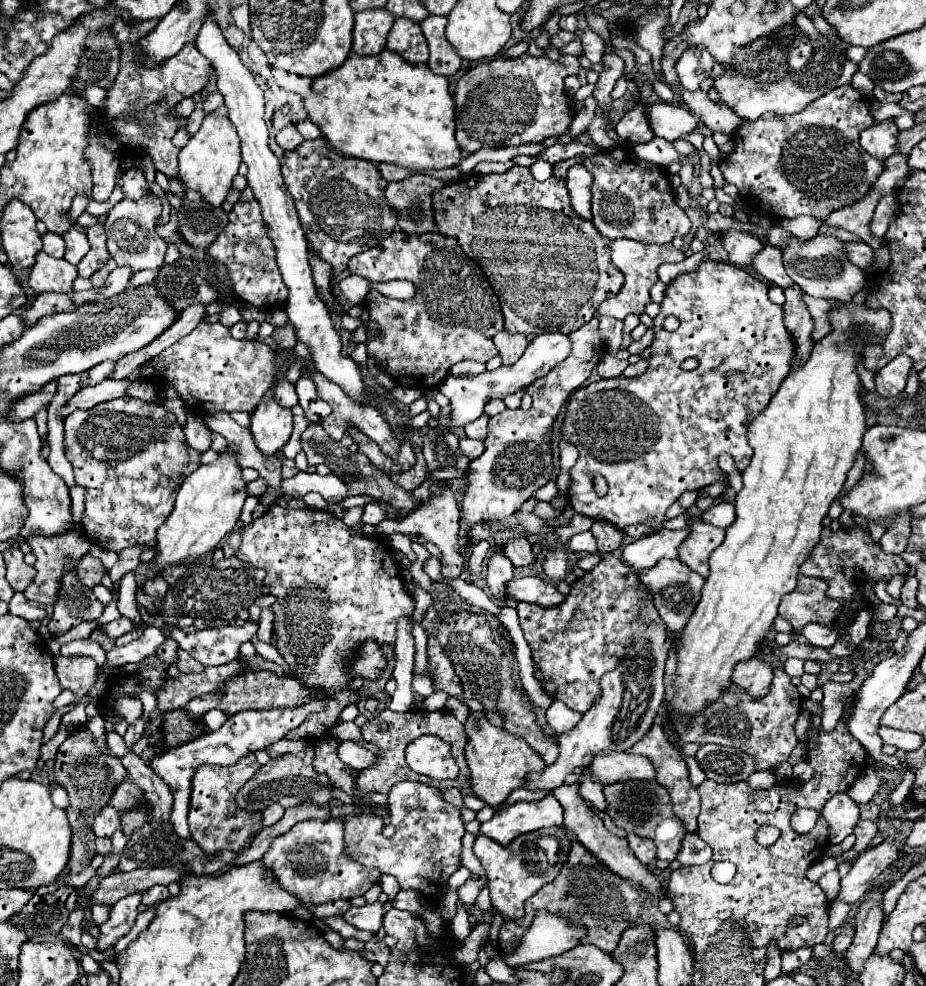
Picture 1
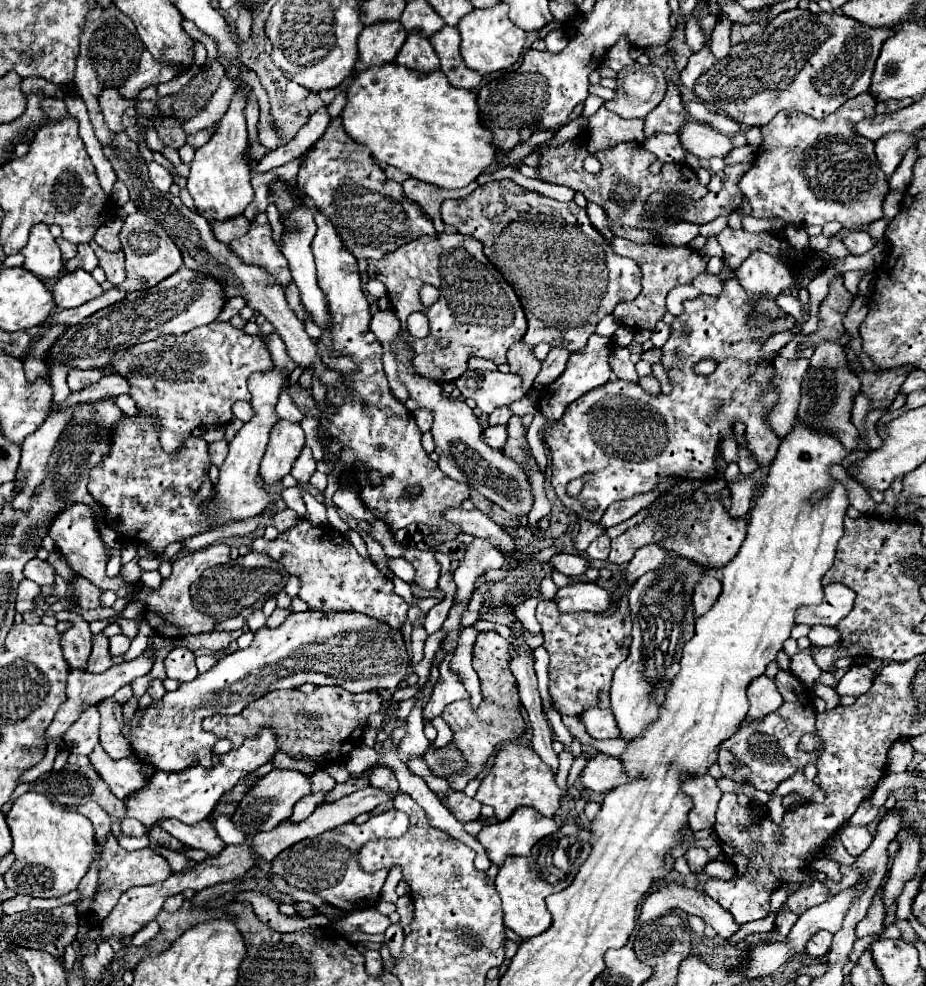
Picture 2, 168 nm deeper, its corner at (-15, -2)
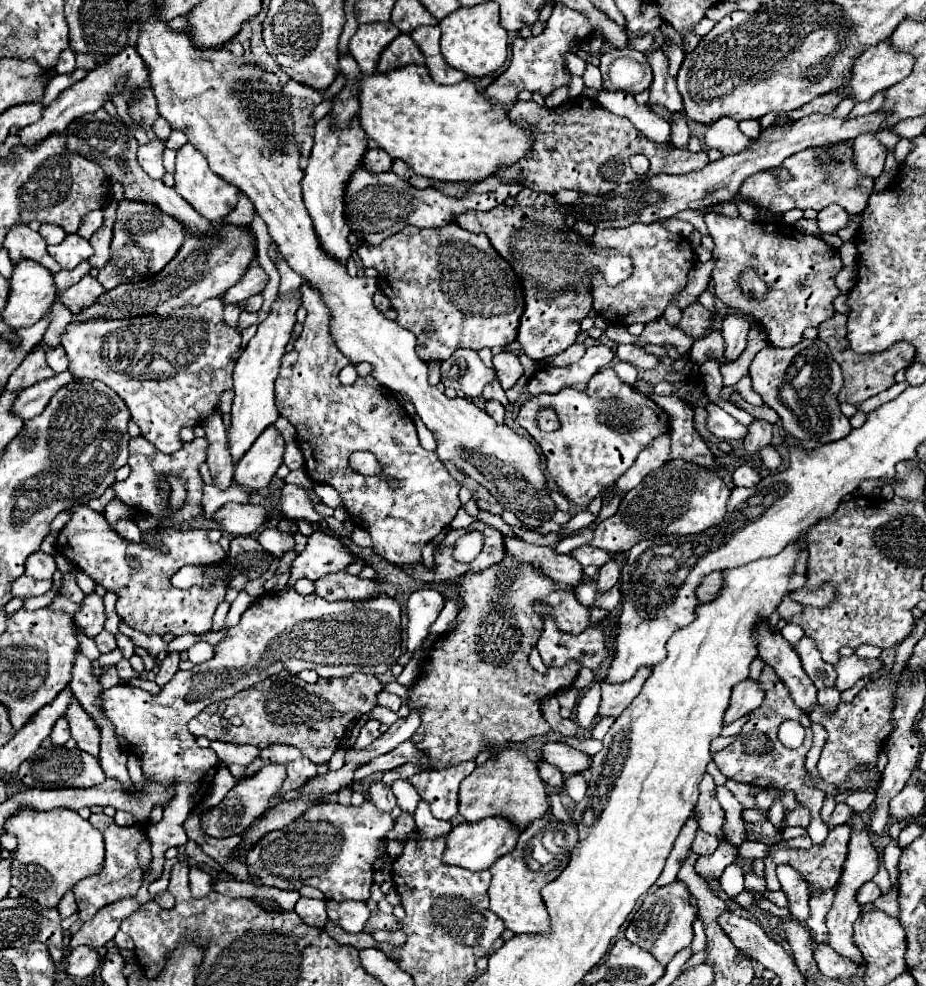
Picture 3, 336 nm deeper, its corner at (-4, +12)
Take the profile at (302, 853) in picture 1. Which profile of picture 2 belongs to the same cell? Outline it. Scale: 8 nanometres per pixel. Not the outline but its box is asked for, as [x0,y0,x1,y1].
[272,809,408,911]

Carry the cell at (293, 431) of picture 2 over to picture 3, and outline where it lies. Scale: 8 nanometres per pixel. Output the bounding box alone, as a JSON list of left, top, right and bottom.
[233,427,283,491]

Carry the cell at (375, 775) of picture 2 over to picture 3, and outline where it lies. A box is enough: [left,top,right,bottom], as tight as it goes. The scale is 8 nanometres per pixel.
[369,781,397,813]

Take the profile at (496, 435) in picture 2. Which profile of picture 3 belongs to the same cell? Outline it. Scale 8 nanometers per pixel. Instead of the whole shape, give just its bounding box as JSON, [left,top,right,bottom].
[485,401,505,423]

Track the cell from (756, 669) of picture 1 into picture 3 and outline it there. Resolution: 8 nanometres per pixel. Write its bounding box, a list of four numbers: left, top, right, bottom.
[723,681,763,725]

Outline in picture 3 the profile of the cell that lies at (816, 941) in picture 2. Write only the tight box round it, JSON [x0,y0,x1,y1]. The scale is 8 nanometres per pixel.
[777,865,809,921]

